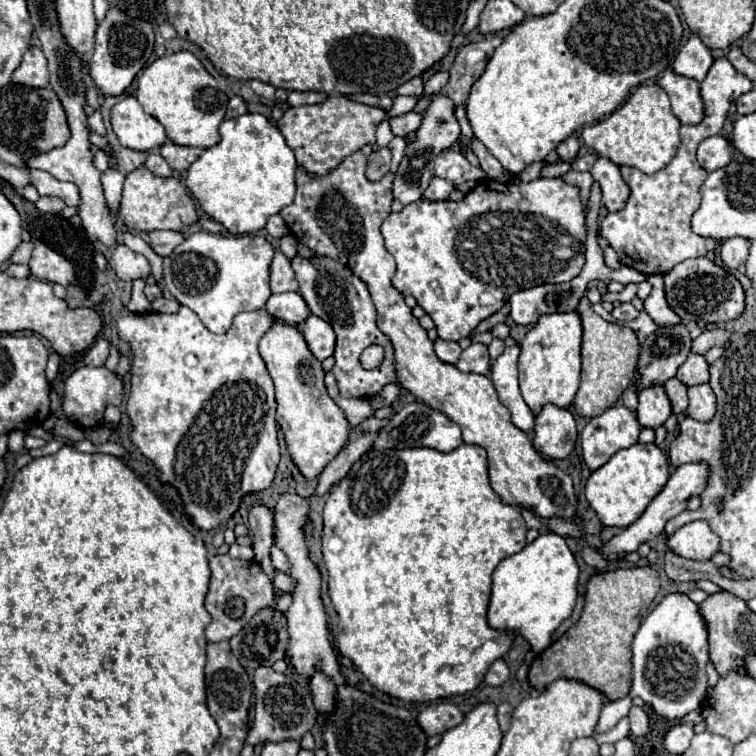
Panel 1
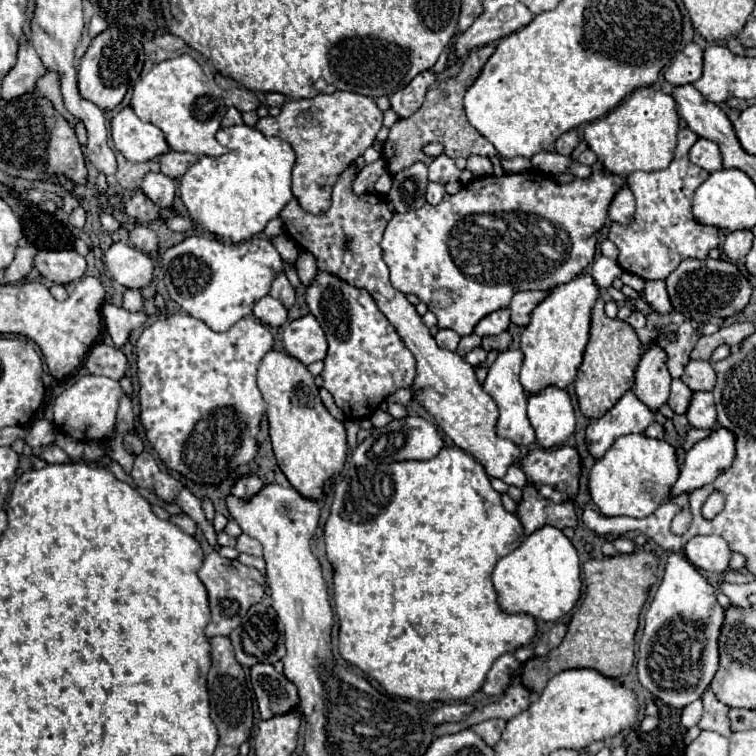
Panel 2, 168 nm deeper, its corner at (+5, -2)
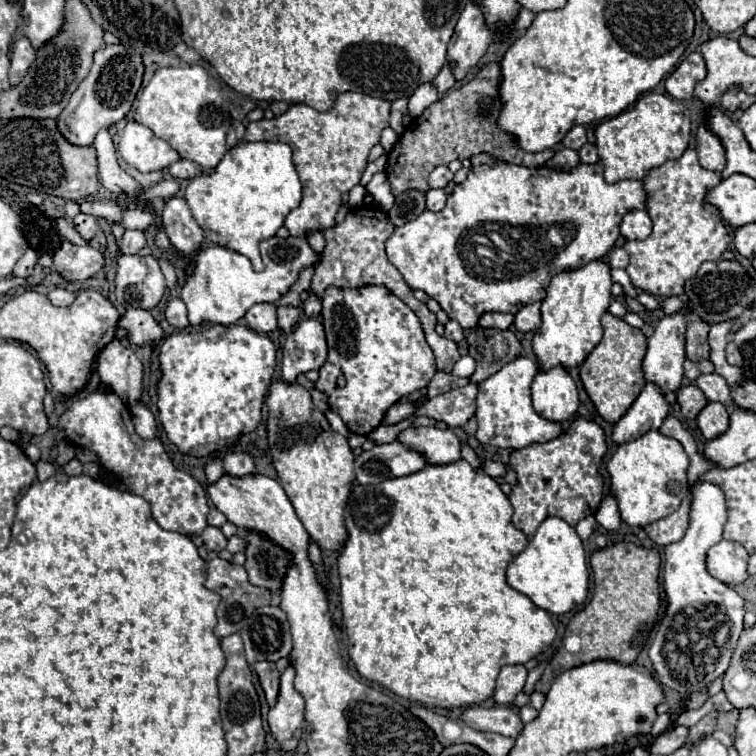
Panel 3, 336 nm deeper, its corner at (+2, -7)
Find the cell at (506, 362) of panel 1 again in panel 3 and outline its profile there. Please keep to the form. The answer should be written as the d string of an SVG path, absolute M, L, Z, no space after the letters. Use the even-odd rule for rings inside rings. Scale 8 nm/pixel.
M518 357L498 373L490 375L486 381L478 385L478 409L474 413L478 421L476 439L484 445L504 447L504 449L520 449L530 443L544 443L556 439L562 433L562 425L556 421L548 421L540 417L530 399L530 385L534 375L538 373L538 365L528 357Z

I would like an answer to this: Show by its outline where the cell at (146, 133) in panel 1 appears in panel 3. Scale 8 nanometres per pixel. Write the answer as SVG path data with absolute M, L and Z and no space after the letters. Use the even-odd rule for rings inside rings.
M130 121L124 127L118 141L118 151L128 165L142 173L166 169L180 159L178 151L174 151L164 139L158 139L148 127L136 121Z

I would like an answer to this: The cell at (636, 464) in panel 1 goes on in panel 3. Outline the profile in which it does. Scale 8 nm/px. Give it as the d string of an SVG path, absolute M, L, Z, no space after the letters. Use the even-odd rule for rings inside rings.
M652 429L642 437L622 443L608 461L612 493L618 497L622 521L632 527L646 527L674 513L688 495L688 455L680 441Z

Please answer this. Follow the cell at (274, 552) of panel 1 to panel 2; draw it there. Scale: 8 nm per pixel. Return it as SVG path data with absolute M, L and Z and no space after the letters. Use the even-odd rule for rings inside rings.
M241 534L237 538L237 546L235 548L239 552L245 552L245 554L251 554L251 556L257 556L257 558L263 558L263 546L255 538L251 538L247 534Z

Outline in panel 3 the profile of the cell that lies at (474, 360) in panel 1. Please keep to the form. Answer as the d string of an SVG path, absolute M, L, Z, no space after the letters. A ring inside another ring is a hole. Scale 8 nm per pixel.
M464 355L464 357L460 357L460 361L454 365L452 375L458 375L458 377L470 377L470 375L474 373L474 367L476 367L474 359L472 359L470 355Z

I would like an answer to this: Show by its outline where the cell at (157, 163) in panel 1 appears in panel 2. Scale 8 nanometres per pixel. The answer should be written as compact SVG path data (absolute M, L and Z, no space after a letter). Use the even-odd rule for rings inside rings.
M147 172L141 190L159 206L171 206L175 200L175 182L163 172Z

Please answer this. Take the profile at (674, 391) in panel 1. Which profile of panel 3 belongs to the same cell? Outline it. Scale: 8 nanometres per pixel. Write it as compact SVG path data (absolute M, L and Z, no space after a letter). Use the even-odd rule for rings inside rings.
M690 383L678 391L678 403L686 419L696 419L698 413L708 405L708 399L694 383Z

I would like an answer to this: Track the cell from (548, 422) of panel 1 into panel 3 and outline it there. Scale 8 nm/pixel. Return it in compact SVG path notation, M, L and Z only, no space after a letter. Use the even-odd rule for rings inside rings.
M562 365L538 371L532 383L532 405L538 415L550 421L568 421L576 415L576 383Z

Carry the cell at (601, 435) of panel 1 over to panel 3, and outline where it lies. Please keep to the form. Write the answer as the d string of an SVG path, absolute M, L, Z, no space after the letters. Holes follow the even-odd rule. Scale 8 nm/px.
M646 383L640 397L634 401L634 405L626 411L626 415L616 423L612 441L622 445L624 441L638 439L650 429L658 429L662 421L668 415L670 405L664 399L664 393L658 385Z

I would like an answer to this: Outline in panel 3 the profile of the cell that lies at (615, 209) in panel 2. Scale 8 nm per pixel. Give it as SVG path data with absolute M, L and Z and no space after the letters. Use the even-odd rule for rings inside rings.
M630 211L626 213L620 231L626 239L646 239L652 233L652 221L646 211Z

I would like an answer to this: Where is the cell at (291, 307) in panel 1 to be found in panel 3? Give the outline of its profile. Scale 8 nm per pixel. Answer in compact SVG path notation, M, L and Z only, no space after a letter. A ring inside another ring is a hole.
M256 303L252 305L246 315L244 315L246 323L250 329L260 331L260 333L270 333L274 331L276 325L276 307L272 303Z

